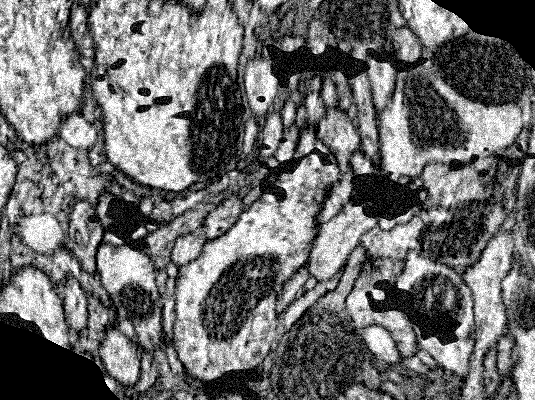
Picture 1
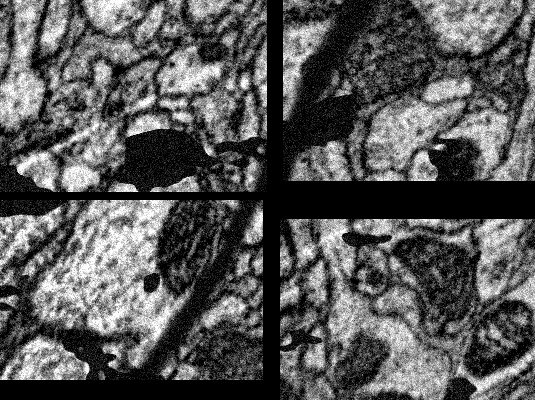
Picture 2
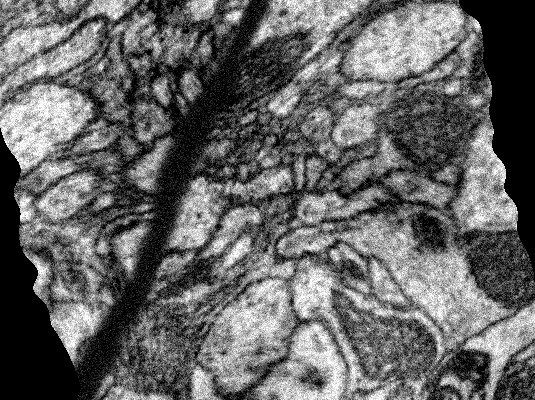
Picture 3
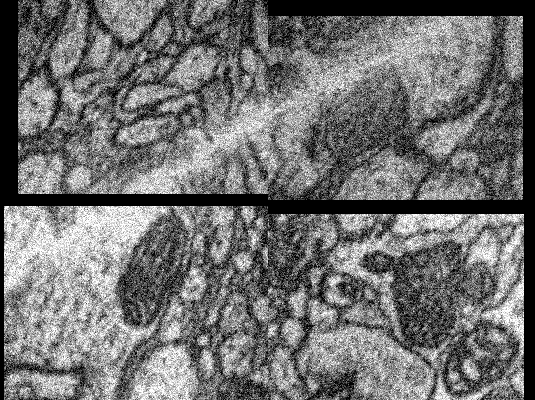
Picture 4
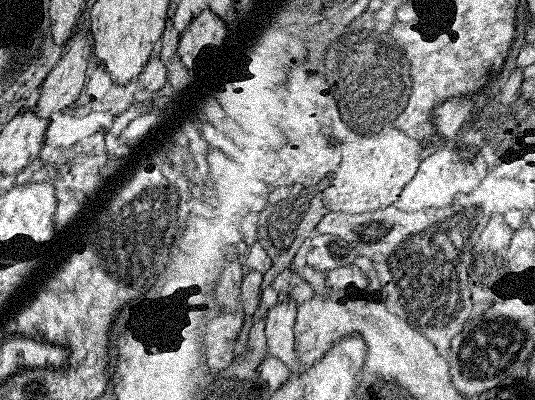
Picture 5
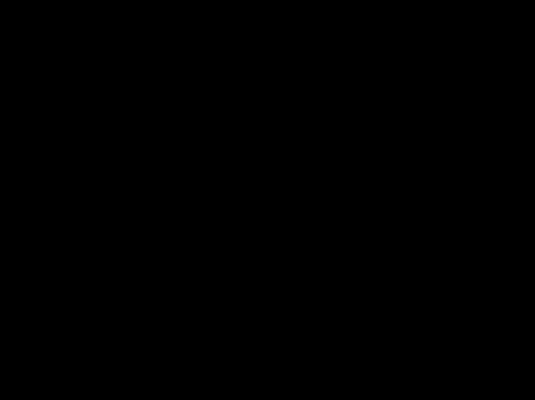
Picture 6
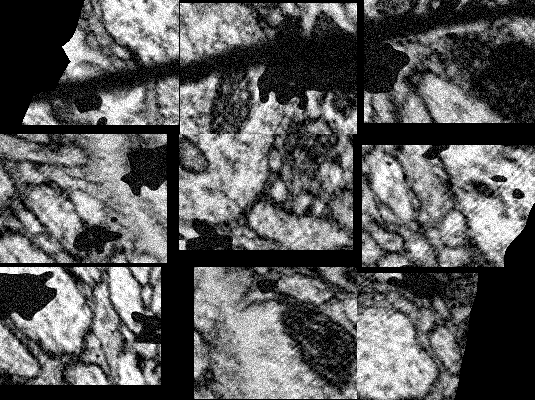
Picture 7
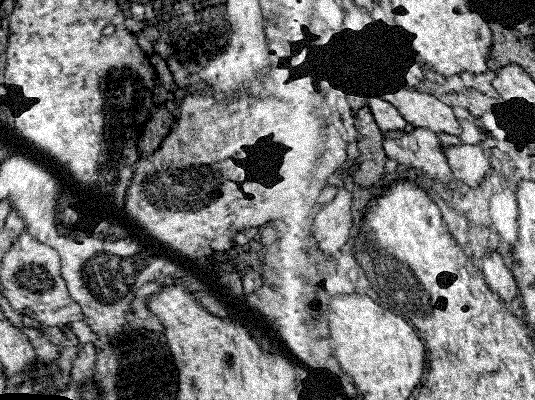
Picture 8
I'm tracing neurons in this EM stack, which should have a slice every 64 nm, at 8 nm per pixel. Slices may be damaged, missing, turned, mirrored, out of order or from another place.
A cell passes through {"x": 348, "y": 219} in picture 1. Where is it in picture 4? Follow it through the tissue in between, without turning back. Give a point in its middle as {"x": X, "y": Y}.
{"x": 336, "y": 355}

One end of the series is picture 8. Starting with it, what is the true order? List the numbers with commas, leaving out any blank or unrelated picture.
8, 7, 5, 4, 3, 2, 1

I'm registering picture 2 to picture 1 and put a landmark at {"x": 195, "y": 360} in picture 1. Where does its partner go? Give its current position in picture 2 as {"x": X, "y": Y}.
{"x": 317, "y": 29}

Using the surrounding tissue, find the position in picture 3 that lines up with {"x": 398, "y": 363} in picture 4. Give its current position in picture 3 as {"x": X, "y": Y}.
{"x": 443, "y": 306}

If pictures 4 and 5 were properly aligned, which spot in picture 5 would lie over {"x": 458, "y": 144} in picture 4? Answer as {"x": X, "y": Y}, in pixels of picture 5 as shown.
{"x": 464, "y": 118}

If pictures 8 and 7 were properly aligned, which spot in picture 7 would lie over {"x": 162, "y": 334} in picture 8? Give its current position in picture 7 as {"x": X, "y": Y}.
{"x": 457, "y": 79}

